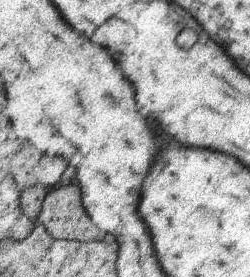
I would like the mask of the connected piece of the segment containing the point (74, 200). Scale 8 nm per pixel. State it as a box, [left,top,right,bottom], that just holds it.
[38,186,94,240]

